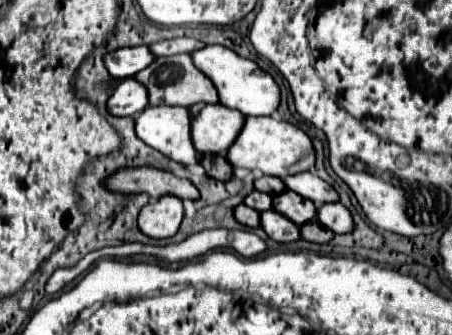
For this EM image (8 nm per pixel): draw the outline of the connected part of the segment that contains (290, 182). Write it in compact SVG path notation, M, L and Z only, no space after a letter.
M302 172L302 174L294 174L294 176L286 176L284 184L288 190L294 190L302 198L312 200L316 206L338 200L338 194L332 190L332 186L326 184L324 180L320 180L314 172Z

